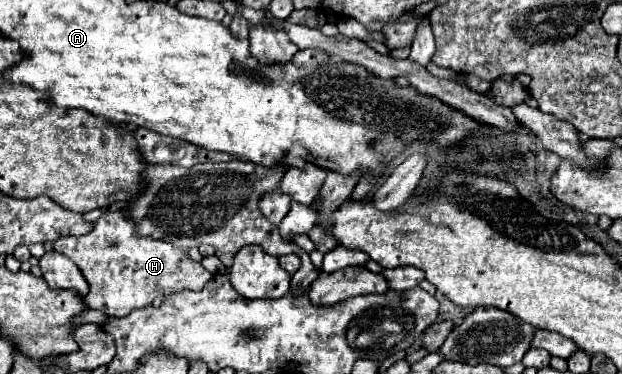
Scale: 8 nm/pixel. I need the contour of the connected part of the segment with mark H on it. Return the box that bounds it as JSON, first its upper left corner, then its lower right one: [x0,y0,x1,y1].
[53,210,213,318]

